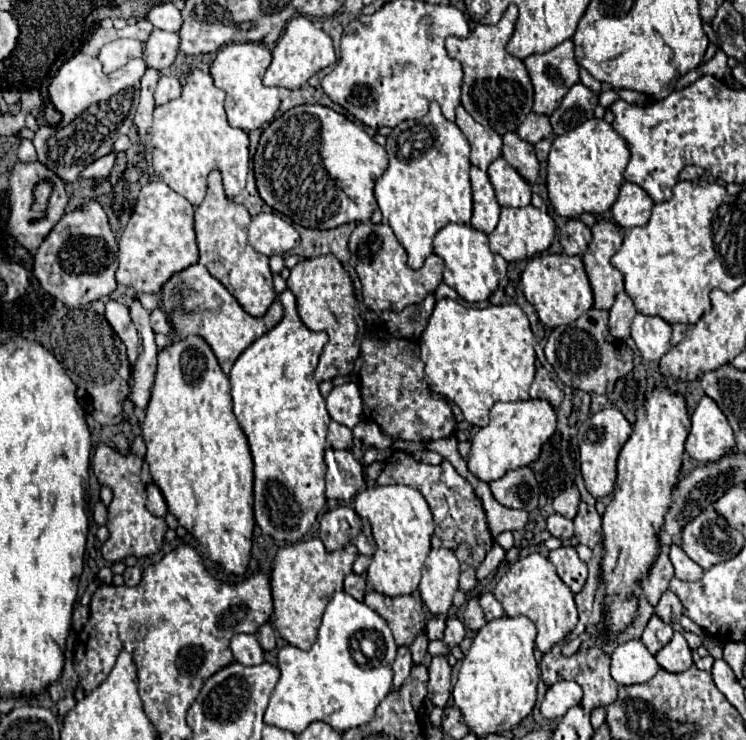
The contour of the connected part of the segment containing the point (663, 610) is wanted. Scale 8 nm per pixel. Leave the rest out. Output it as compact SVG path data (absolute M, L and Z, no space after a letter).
M667 590L667 592L661 596L659 604L655 606L655 614L657 614L663 622L667 622L667 624L677 622L677 620L683 616L681 600L679 600L671 590Z

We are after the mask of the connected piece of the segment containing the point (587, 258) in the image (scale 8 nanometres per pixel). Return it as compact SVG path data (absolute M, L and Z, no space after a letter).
M597 220L591 226L591 242L587 252L583 254L585 272L589 276L595 306L611 308L617 292L623 290L623 276L617 268L611 266L611 256L619 250L623 242L623 228L609 220Z

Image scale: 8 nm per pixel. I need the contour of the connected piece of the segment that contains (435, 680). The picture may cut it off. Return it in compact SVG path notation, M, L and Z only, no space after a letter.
M433 656L429 664L429 698L435 706L445 708L451 696L451 666L445 656Z

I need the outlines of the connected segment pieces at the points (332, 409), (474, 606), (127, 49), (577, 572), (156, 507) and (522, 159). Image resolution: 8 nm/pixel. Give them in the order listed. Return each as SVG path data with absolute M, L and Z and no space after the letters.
M351 380L341 386L335 386L327 396L327 410L335 422L345 424L347 428L355 428L361 422L361 414L363 414L357 382Z
M469 598L469 600L467 600L465 612L463 612L463 620L465 620L467 628L471 628L473 632L477 632L481 626L485 626L487 620L485 620L485 616L483 616L483 610L481 610L477 598Z
M129 38L113 40L105 44L99 52L99 60L105 72L115 72L117 68L125 66L131 58L137 58L137 56L143 56L143 42L129 40Z
M557 548L549 552L549 560L555 564L559 578L571 588L571 592L581 592L587 580L587 564L577 556L575 548Z
M149 484L146 488L148 510L158 517L165 517L168 514L166 502L163 502L163 495L155 484Z
M507 132L503 136L503 158L531 184L539 174L539 160L535 156L533 144L521 140L515 132Z

